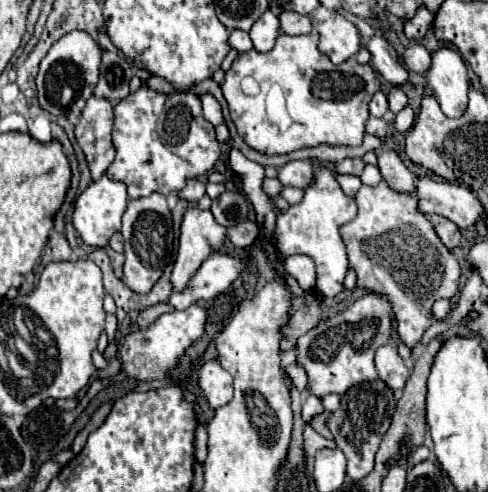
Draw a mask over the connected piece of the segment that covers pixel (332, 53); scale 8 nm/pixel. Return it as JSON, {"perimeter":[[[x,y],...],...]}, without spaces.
{"perimeter":[[[319,7],[311,15],[311,21],[313,21],[313,27],[321,35],[319,49],[325,55],[329,55],[333,63],[343,63],[349,57],[357,55],[357,51],[361,49],[359,29],[341,13]]]}

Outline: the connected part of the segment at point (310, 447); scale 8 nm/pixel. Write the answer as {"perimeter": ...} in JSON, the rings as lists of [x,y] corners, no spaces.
{"perimeter":[[[309,425],[305,427],[305,431],[303,431],[303,437],[305,437],[305,451],[307,451],[307,465],[311,465],[313,463],[313,453],[317,453],[319,449],[323,449],[323,447],[331,447],[333,445],[333,441],[329,441],[329,439],[323,439],[319,433],[315,433]]]}

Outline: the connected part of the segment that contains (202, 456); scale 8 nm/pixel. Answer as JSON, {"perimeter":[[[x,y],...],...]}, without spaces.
{"perimeter":[[[197,425],[197,433],[195,433],[195,457],[197,457],[197,463],[203,465],[205,459],[207,459],[207,431],[205,431],[205,425]]]}

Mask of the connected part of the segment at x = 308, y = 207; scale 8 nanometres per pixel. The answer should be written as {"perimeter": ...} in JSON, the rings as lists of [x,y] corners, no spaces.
{"perimeter":[[[315,169],[313,183],[305,189],[305,197],[299,205],[291,205],[287,213],[277,211],[277,247],[283,255],[303,253],[313,257],[317,267],[317,285],[315,289],[323,297],[337,297],[343,291],[343,281],[349,271],[347,249],[341,241],[339,227],[349,223],[357,215],[357,203],[347,197],[339,183],[335,181],[335,171]]]}

